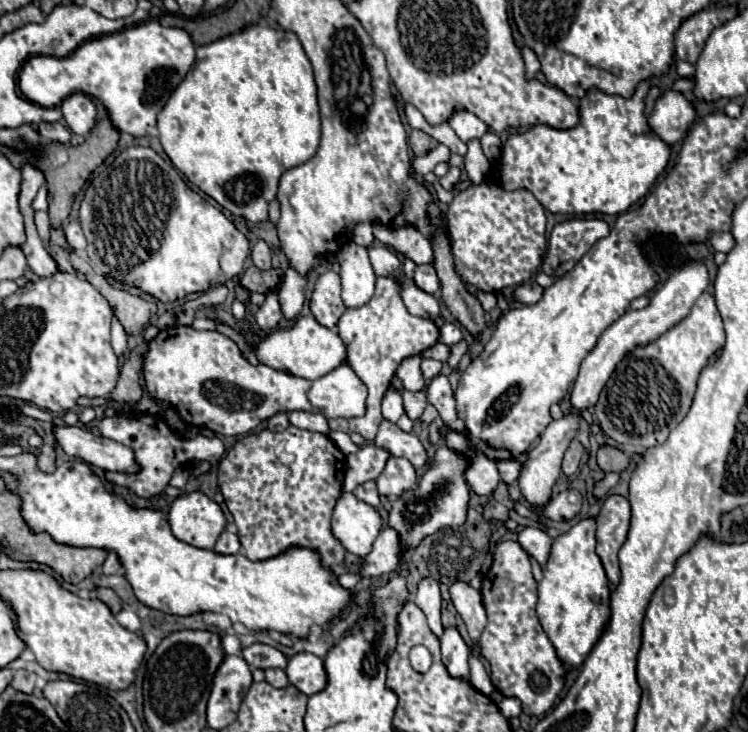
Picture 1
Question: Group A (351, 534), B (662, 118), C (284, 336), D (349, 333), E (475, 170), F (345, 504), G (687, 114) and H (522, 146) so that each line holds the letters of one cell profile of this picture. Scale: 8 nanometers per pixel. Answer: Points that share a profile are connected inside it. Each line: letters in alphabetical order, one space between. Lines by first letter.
A F
B G
C
D
E
H

